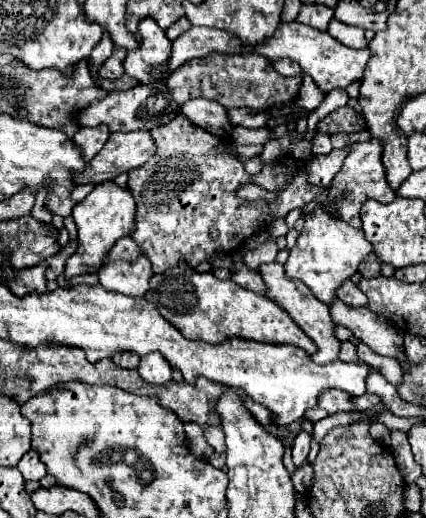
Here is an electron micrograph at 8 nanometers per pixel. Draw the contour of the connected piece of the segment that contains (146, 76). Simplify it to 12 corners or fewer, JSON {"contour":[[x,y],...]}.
{"contour":[[153,18],[139,24],[139,48],[123,66],[141,84],[165,70],[171,40]]}

